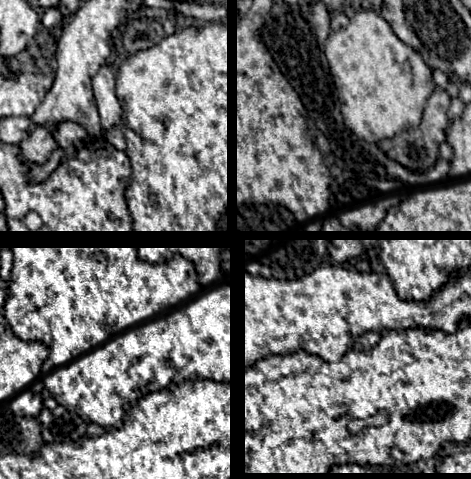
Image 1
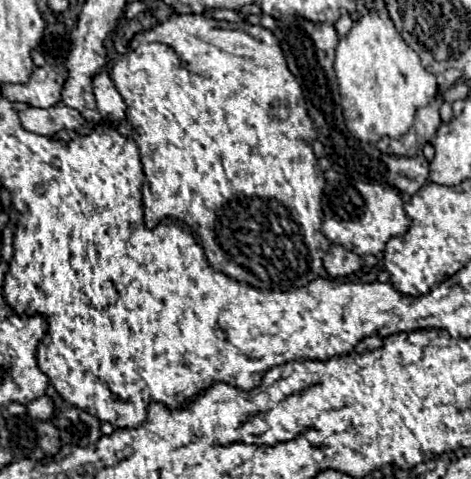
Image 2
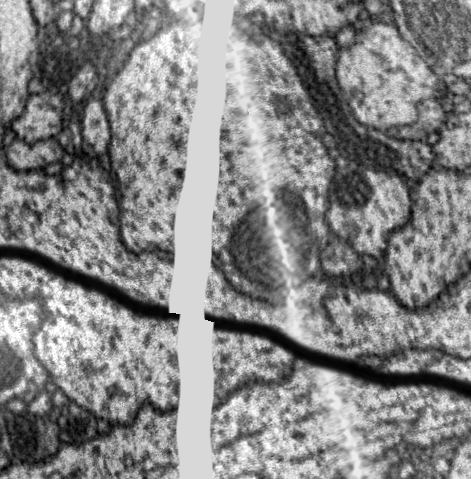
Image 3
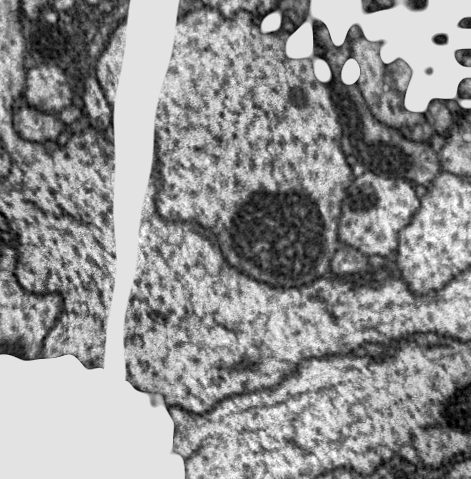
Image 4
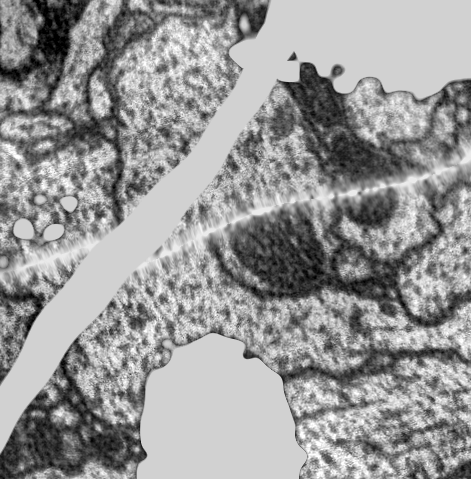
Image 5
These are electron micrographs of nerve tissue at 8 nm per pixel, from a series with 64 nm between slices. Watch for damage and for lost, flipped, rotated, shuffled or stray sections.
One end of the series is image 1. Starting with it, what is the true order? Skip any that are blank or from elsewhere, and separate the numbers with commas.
1, 5, 2, 3, 4

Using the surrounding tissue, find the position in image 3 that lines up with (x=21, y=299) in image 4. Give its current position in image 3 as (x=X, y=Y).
(x=0, y=300)

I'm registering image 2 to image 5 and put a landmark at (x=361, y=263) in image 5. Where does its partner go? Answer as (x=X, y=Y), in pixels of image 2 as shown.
(x=349, y=259)

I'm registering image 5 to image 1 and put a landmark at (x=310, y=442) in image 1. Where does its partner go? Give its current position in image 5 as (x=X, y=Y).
(x=321, y=463)

